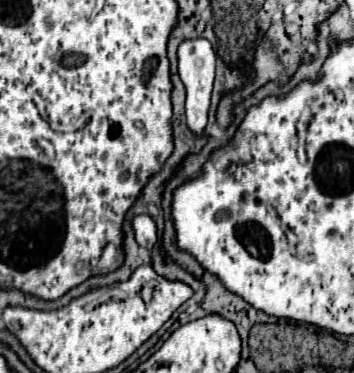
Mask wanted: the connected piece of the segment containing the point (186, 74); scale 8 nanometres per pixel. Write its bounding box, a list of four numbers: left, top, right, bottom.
[179,38,215,136]

